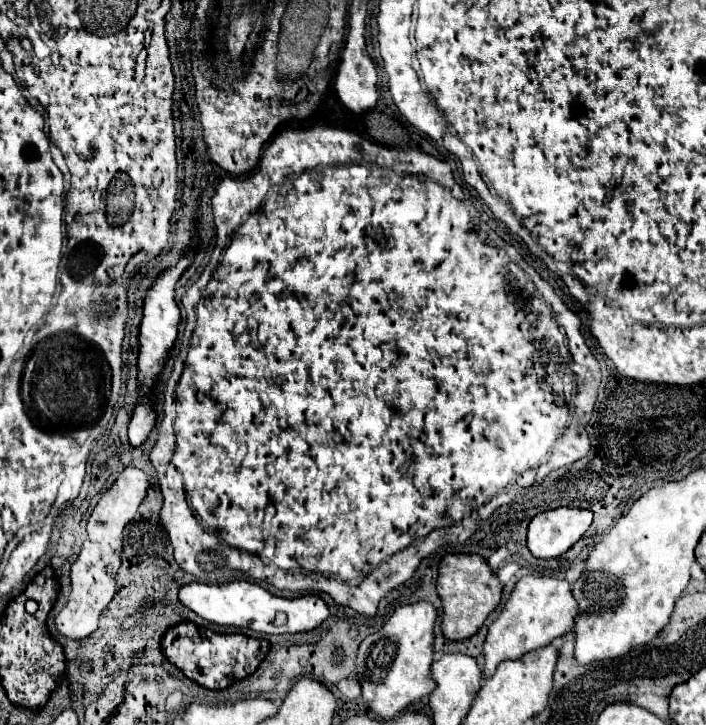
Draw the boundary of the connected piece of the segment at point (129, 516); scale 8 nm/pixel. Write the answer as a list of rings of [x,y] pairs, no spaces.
[[[126,467],[118,475],[114,485],[102,495],[98,505],[94,507],[90,521],[88,521],[88,539],[84,541],[82,551],[70,569],[70,585],[72,585],[70,599],[54,619],[60,635],[64,635],[68,639],[84,639],[92,631],[96,631],[102,609],[112,601],[112,597],[116,593],[114,577],[120,567],[124,527],[134,519],[138,505],[146,497],[148,485],[150,485],[150,481],[144,471],[140,471],[136,467]]]

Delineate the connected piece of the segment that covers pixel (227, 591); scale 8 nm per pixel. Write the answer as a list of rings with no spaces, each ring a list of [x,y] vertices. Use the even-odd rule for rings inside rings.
[[[232,581],[224,585],[204,585],[188,583],[180,589],[180,601],[198,613],[202,619],[216,625],[248,627],[262,633],[302,633],[316,629],[328,615],[328,605],[318,595],[304,595],[298,599],[284,599],[268,593],[256,583],[250,581]]]

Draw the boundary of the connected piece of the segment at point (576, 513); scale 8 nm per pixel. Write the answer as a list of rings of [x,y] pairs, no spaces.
[[[552,509],[536,515],[528,525],[528,549],[534,557],[552,559],[566,553],[590,527],[592,511],[588,509]]]

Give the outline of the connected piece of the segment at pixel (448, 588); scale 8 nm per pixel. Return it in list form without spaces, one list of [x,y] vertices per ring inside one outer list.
[[[446,555],[438,567],[436,591],[442,601],[440,629],[444,637],[450,641],[462,641],[472,637],[482,627],[488,613],[494,611],[500,601],[502,585],[480,555]]]

